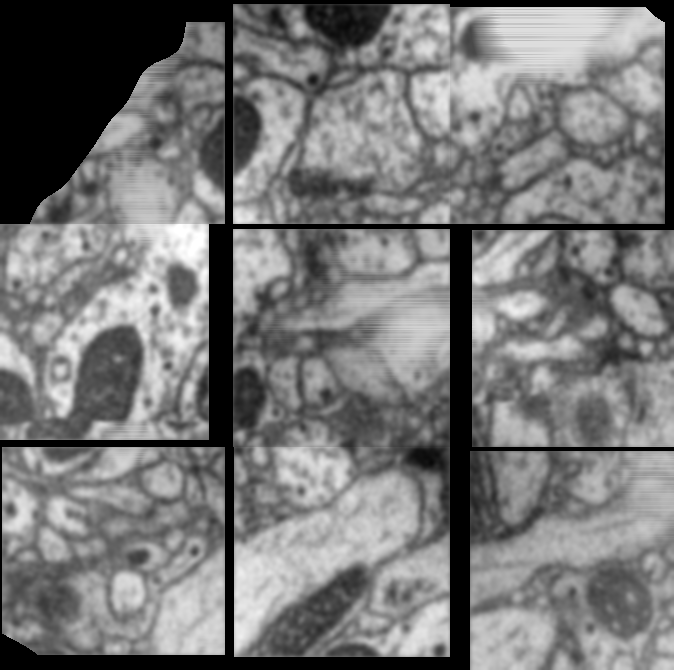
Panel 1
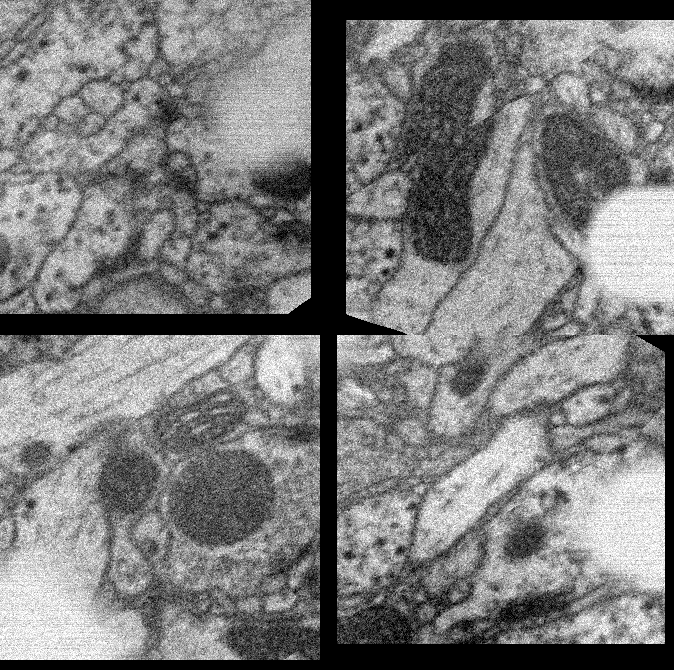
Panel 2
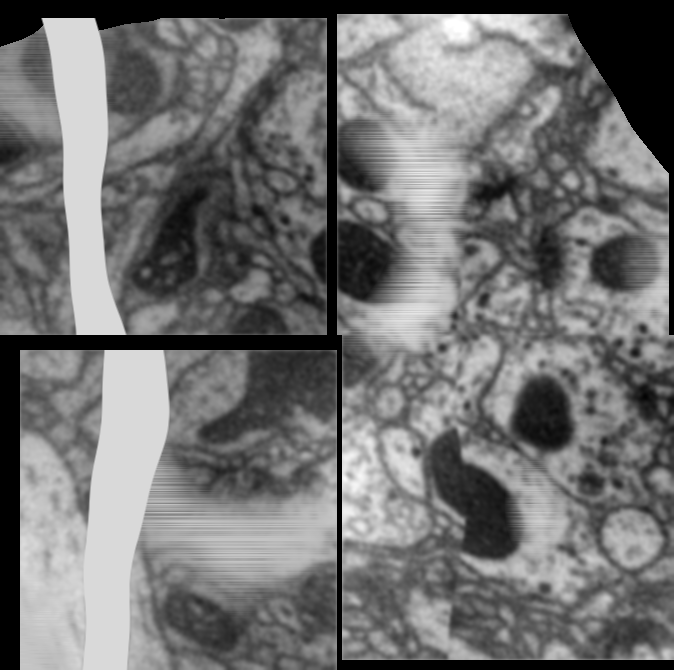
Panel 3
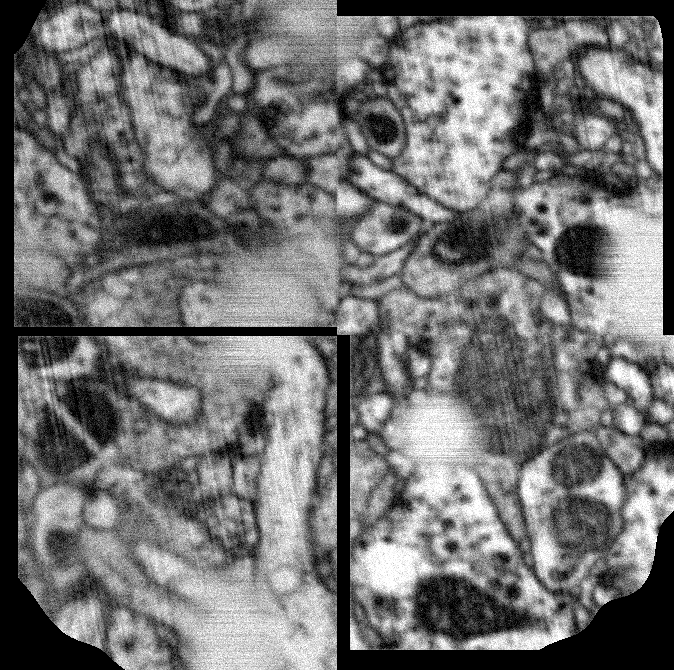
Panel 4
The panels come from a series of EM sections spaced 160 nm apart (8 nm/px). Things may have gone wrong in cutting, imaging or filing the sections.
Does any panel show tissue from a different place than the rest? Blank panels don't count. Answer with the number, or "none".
4

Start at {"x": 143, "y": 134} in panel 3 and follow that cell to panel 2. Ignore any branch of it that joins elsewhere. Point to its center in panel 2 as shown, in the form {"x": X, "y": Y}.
{"x": 386, "y": 195}

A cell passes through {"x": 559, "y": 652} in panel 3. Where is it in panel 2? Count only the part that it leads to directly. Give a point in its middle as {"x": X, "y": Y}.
{"x": 590, "y": 403}

